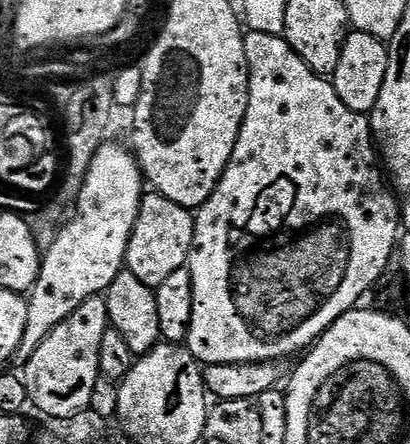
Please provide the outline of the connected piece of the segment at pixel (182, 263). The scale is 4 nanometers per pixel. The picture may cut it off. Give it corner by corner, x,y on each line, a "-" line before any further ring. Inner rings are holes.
145,192
140,199
138,219
126,247
124,263
127,272
134,274
146,287
157,289
174,271
185,268
196,234
196,219
193,210
182,207
161,193

